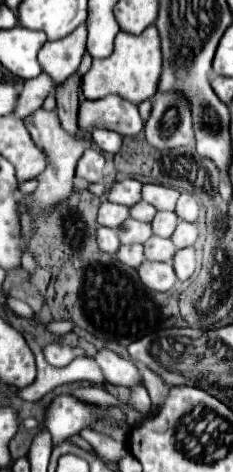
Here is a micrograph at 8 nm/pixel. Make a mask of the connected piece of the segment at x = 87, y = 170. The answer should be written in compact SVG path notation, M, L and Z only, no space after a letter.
M88 148L82 158L78 160L78 166L76 166L76 176L84 178L86 182L100 182L102 176L104 176L104 156L100 150L96 148Z

